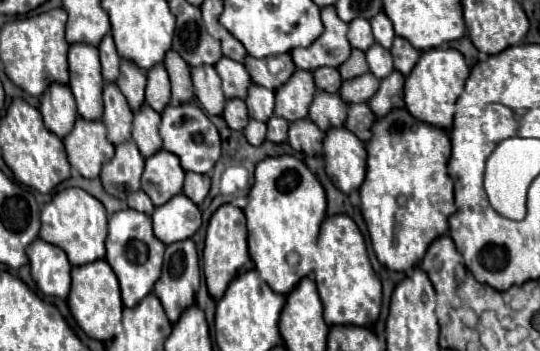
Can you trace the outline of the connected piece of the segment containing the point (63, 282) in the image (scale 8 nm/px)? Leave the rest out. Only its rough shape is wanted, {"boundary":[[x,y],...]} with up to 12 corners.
{"boundary":[[36,239],[26,249],[32,279],[44,295],[66,299],[66,253]]}

